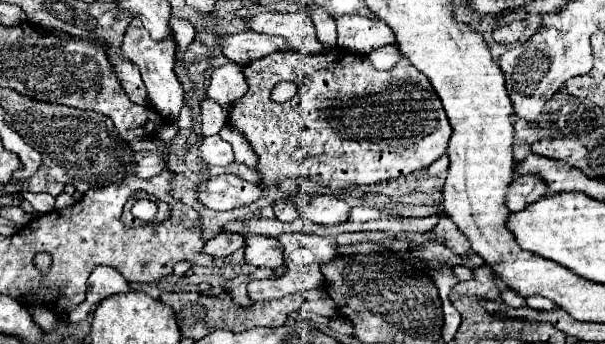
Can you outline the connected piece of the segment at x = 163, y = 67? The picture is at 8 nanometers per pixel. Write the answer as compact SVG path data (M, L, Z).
M139 19L131 21L131 25L129 25L129 29L127 29L125 37L123 37L123 45L121 45L123 55L139 67L153 109L157 113L161 113L169 121L175 121L184 106L183 87L181 87L181 83L177 81L177 77L173 73L175 49L177 49L177 43L175 43L175 39L171 35L165 37L163 41L153 41L151 35L147 33L147 29L139 23Z

